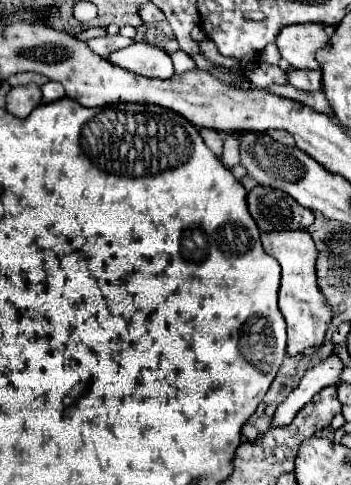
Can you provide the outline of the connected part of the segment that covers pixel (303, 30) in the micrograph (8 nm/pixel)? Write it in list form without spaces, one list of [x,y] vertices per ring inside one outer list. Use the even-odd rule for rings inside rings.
[[[293,24],[281,28],[277,36],[277,48],[283,60],[287,60],[293,68],[319,68],[315,54],[317,50],[325,48],[329,38],[333,36],[335,28],[327,24]]]

